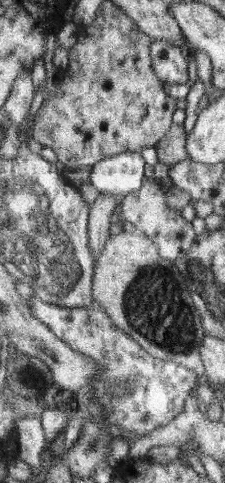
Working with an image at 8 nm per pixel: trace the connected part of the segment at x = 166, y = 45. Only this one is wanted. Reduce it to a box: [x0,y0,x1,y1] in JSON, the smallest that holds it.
[152,41,189,84]

